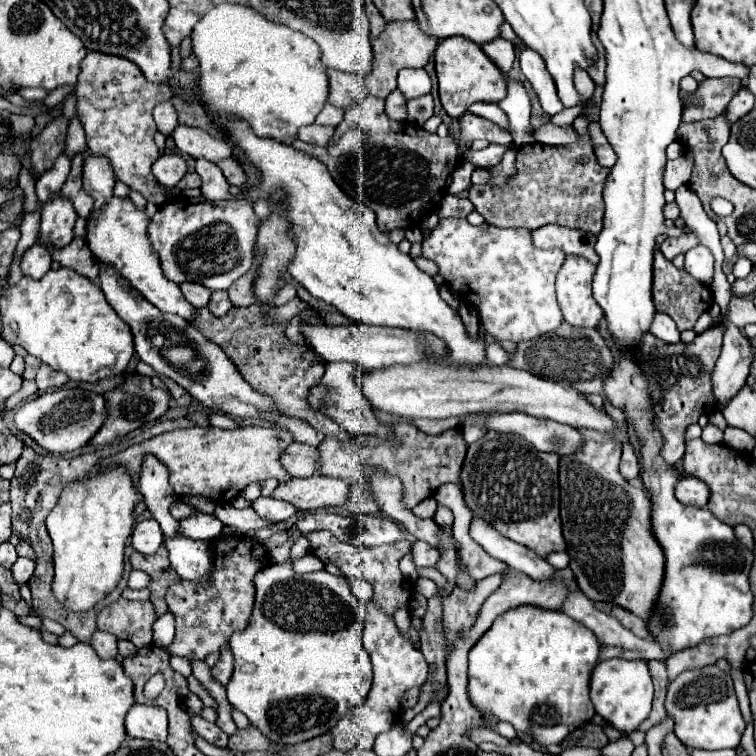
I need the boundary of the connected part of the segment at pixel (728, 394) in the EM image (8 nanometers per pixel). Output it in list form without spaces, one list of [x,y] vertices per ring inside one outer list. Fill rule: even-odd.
[[[726,318],[722,320],[722,324],[726,328],[724,346],[712,372],[712,392],[720,406],[732,400],[736,392],[746,384],[752,364],[750,340]]]

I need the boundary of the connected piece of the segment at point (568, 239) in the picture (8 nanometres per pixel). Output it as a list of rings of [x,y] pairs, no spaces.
[[[548,224],[544,228],[538,228],[532,232],[532,238],[538,248],[558,248],[564,254],[574,254],[590,260],[592,264],[598,264],[598,254],[594,250],[596,238],[588,236],[580,230],[568,230],[564,226]]]

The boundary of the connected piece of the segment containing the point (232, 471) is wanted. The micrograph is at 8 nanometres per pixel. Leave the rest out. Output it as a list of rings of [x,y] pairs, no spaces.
[[[240,426],[232,430],[222,428],[180,428],[172,432],[164,432],[146,440],[144,444],[130,446],[128,450],[108,458],[110,464],[124,466],[132,474],[134,484],[138,484],[142,454],[154,454],[160,458],[170,470],[170,486],[180,494],[200,494],[210,498],[216,504],[226,504],[234,500],[242,490],[258,480],[276,478],[278,482],[286,482],[292,476],[284,470],[280,456],[292,444],[292,436],[280,428],[264,428],[264,426]]]

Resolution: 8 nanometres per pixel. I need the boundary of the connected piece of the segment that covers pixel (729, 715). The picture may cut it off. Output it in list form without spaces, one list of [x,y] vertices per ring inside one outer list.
[[[716,664],[686,670],[676,680],[668,684],[668,694],[664,708],[668,716],[674,720],[674,734],[686,748],[702,748],[702,750],[722,750],[736,748],[740,744],[746,722],[742,720],[734,684],[730,674],[722,672]]]

